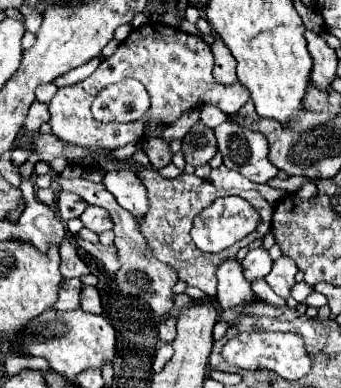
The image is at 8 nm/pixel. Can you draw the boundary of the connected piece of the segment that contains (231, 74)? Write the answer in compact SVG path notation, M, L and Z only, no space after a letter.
M216 37L216 41L212 43L210 49L216 59L214 79L220 83L234 83L236 81L236 61L232 59L232 53L228 51L228 47L222 43L220 37Z

